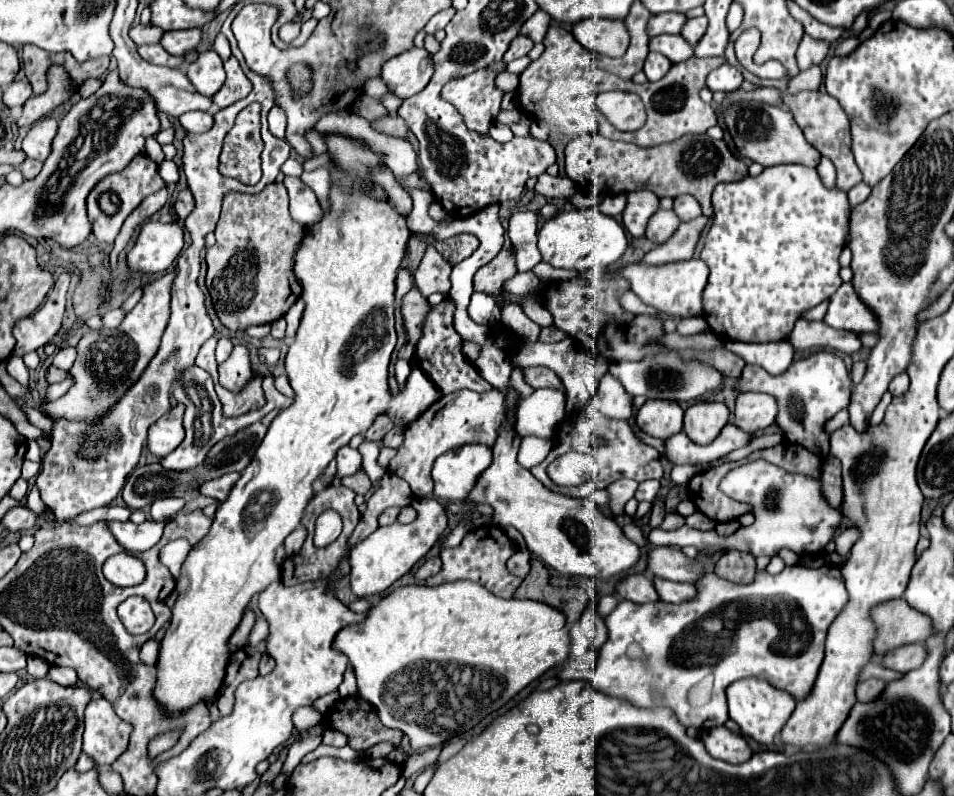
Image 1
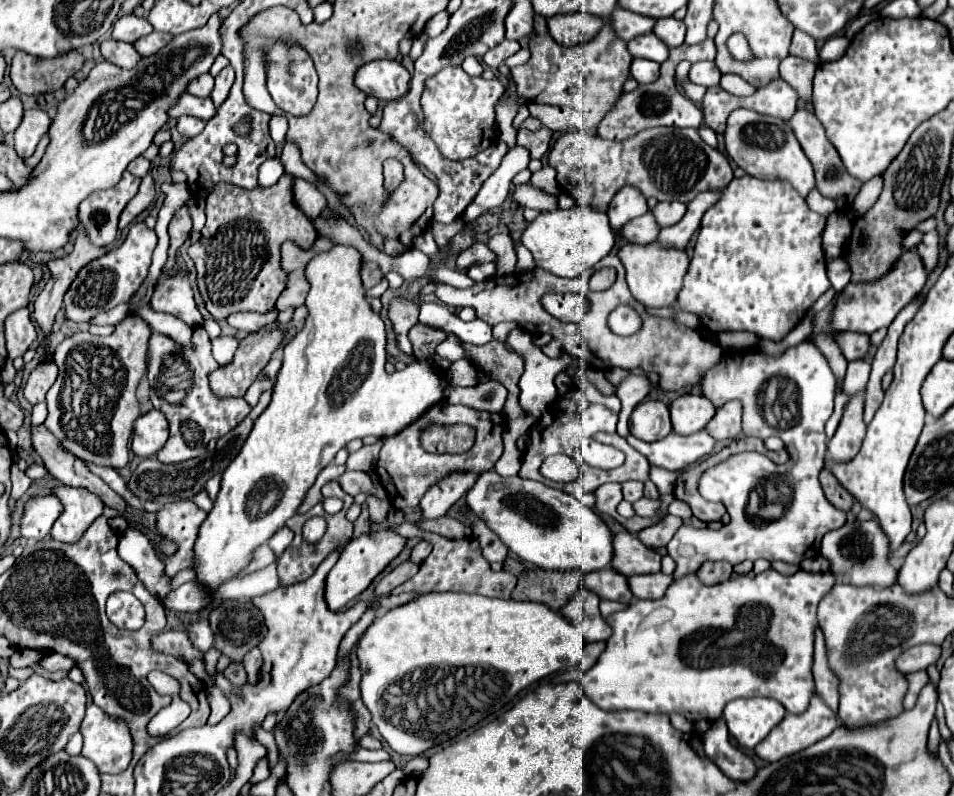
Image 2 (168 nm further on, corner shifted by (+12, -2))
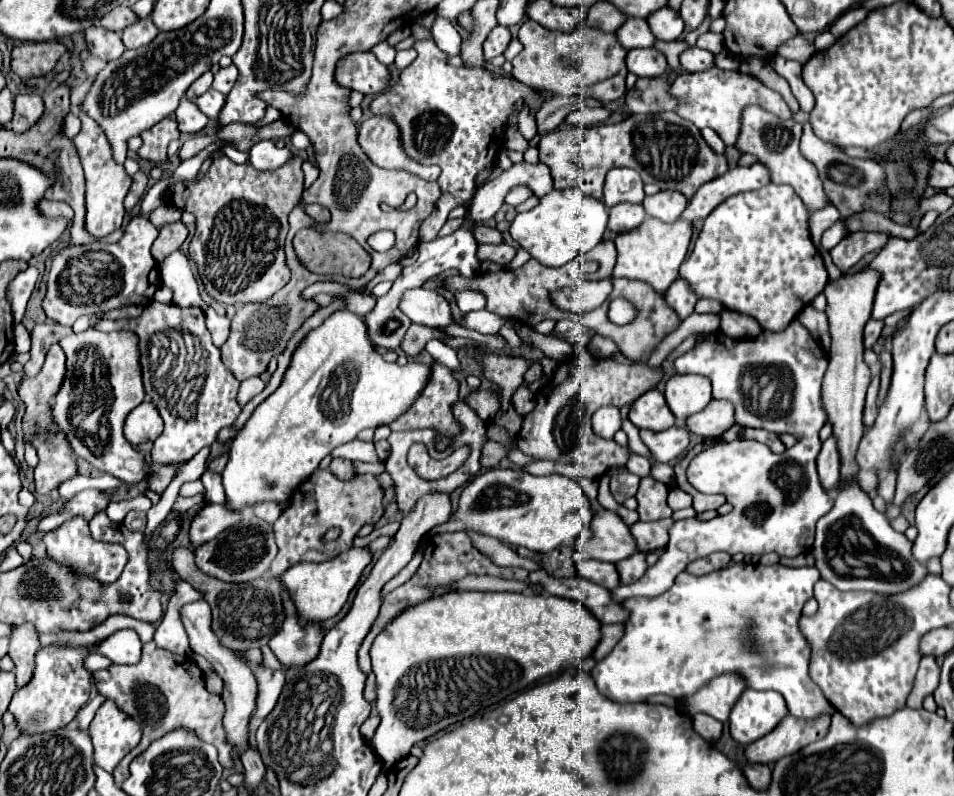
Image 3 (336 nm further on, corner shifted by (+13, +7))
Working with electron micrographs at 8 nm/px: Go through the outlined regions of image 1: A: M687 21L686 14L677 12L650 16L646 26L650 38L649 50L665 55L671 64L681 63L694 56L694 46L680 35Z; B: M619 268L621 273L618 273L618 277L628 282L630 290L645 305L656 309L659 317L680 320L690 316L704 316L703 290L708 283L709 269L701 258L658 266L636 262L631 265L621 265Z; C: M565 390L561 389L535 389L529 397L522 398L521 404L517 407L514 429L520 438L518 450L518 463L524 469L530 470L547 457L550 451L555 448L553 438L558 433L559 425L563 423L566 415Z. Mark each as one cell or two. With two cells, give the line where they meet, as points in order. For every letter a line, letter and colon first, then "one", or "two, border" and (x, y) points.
A: two, border (679, 34), (664, 33), (650, 38)
B: one
C: two, border (521, 438), (532, 435), (552, 439)

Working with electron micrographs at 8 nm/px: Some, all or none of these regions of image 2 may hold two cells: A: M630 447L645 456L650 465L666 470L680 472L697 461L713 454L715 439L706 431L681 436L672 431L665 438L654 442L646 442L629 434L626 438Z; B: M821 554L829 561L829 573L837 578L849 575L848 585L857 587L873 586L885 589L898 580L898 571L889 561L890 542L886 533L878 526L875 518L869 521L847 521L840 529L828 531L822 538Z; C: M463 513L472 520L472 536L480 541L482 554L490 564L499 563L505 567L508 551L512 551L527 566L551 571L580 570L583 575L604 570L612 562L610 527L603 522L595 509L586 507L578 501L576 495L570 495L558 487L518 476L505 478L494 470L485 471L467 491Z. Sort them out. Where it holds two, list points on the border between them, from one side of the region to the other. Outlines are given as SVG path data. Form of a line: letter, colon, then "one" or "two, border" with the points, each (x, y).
A: one
B: one
C: two, border (465, 507), (481, 519), (508, 550)

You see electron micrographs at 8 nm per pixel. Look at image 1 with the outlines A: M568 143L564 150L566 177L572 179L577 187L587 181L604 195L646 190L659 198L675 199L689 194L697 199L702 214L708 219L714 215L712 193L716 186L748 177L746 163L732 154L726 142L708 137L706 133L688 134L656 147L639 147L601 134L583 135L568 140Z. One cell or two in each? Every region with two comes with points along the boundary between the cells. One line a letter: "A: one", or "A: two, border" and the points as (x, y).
A: one

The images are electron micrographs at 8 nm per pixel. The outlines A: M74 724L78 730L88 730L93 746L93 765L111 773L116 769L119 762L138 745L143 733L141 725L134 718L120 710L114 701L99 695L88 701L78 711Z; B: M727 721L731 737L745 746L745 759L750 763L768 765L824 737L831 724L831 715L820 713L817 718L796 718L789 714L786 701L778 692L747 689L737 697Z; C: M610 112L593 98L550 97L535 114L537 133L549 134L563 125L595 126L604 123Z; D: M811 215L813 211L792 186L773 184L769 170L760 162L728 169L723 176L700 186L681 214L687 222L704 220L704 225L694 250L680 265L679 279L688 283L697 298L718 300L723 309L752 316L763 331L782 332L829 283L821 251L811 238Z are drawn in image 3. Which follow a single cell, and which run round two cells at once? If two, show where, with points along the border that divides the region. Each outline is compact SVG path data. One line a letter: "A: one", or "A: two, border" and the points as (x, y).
A: two, border (106, 699), (95, 710), (88, 729)
B: two, border (788, 714), (767, 733), (744, 745)
C: two, border (600, 106), (584, 105), (573, 109), (565, 117), (564, 124)
D: two, border (771, 181), (757, 189), (739, 191), (726, 197), (704, 220)

